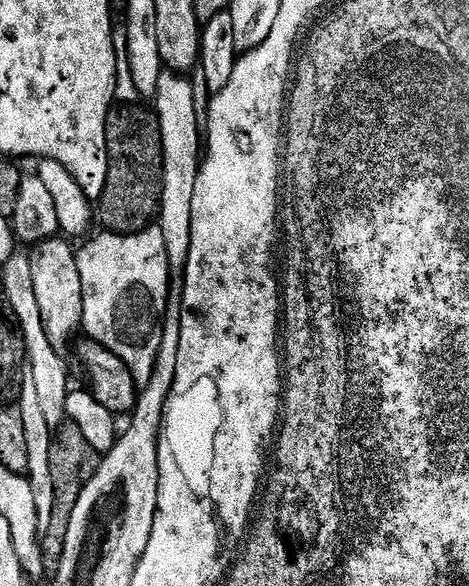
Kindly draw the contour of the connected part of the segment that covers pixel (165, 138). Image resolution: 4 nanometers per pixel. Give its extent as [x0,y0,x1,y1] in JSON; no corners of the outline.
[154,69,202,275]

